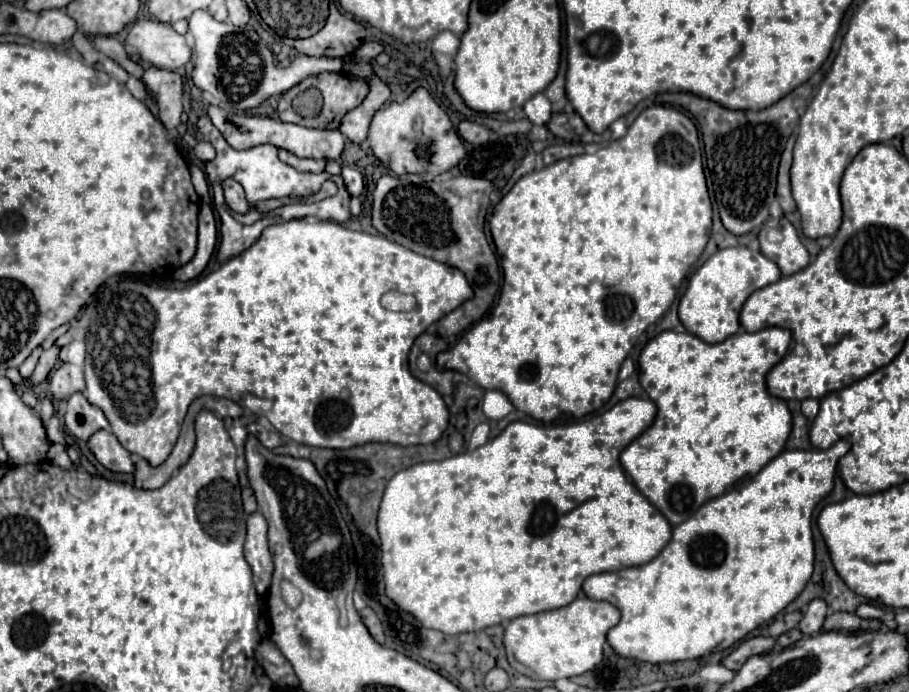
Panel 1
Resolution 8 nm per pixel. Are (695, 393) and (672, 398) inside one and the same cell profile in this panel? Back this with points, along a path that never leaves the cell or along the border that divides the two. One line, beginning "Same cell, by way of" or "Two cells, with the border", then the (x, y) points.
Same cell, by way of (686, 381), (673, 394)

